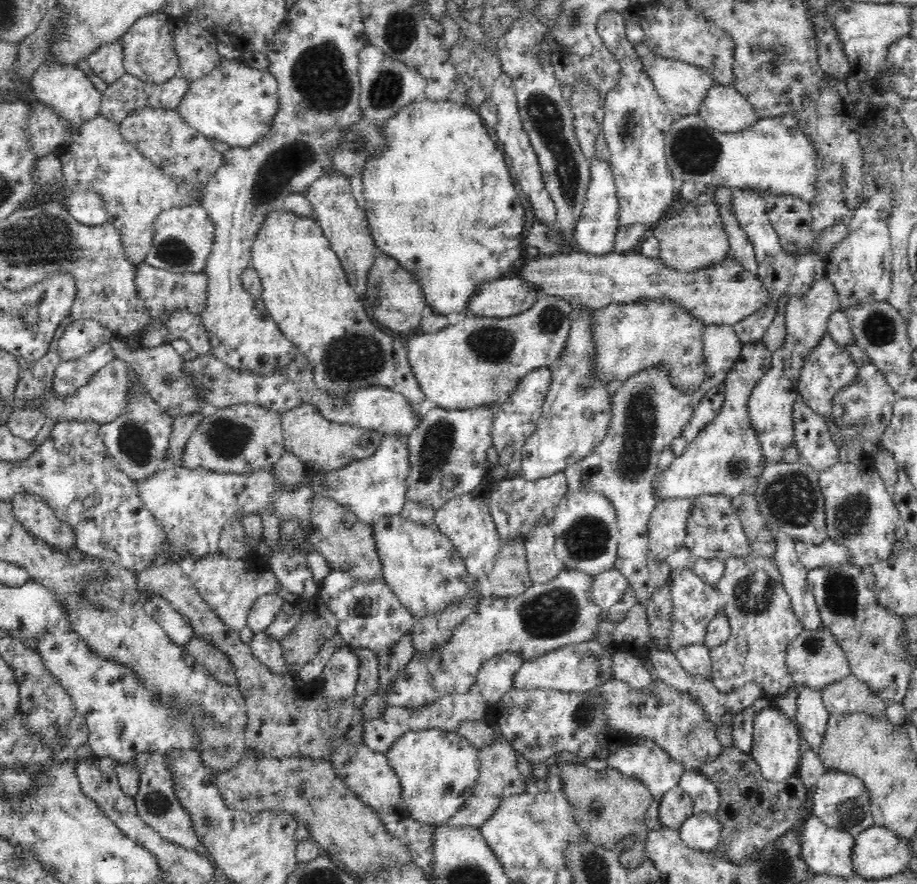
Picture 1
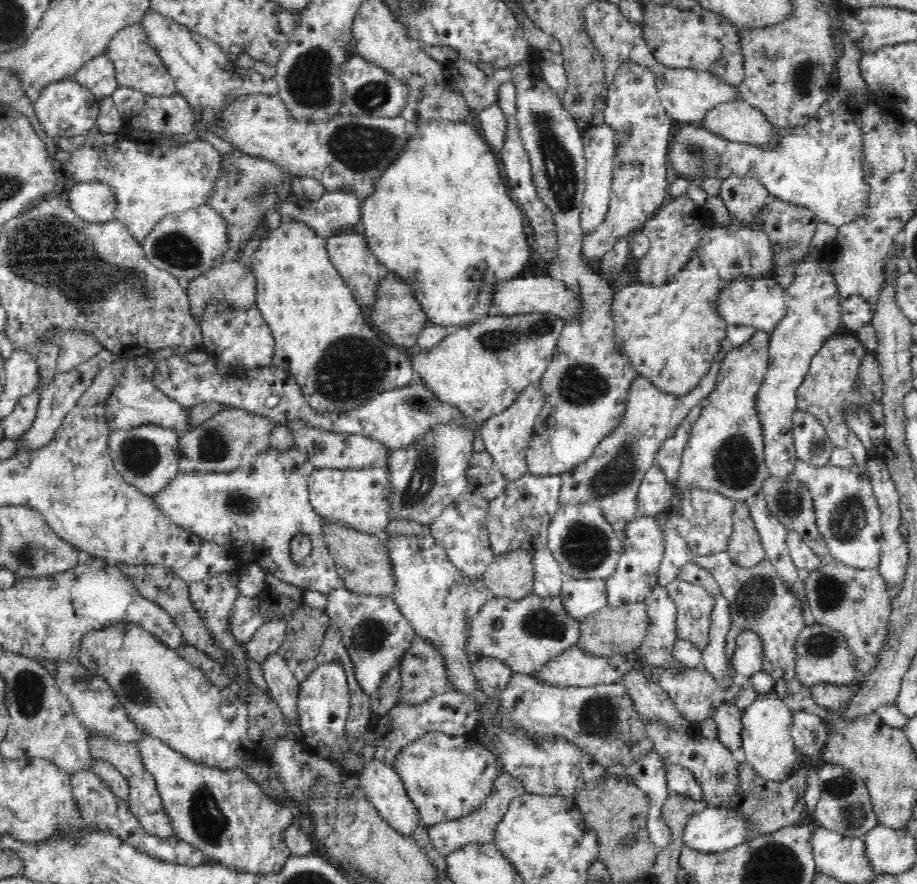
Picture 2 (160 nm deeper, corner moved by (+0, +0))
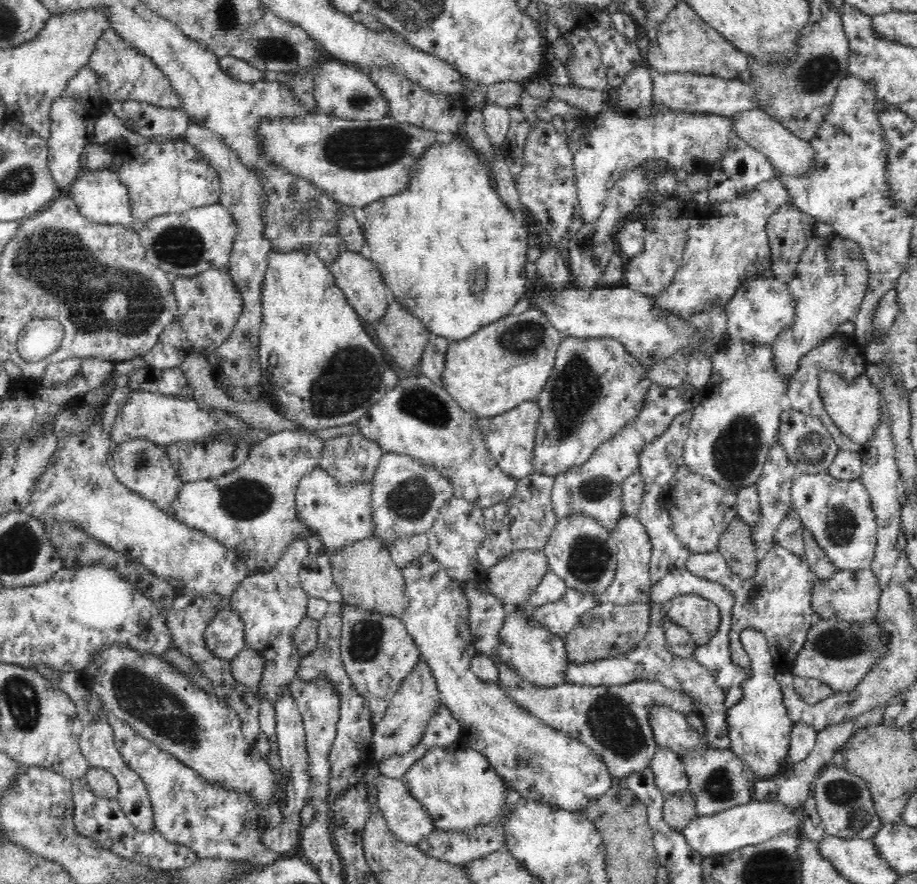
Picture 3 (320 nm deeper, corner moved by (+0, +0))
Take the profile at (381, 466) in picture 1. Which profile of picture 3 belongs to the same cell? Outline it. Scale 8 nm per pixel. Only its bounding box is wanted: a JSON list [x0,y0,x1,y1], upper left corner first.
[293,464,376,554]

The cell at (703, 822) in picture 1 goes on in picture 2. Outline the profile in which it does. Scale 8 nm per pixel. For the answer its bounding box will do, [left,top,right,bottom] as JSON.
[683,806,746,853]

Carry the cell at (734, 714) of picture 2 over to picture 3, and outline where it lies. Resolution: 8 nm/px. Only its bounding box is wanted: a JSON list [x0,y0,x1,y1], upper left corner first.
[563,600,731,749]

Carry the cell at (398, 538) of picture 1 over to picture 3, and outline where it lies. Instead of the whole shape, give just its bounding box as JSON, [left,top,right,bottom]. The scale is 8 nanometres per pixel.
[401,551,613,811]

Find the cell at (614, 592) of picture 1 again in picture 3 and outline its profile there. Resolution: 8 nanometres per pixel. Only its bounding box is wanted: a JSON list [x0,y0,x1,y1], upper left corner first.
[524,587,604,637]

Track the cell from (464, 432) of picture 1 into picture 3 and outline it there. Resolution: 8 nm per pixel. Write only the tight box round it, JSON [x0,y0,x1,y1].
[372,453,454,548]

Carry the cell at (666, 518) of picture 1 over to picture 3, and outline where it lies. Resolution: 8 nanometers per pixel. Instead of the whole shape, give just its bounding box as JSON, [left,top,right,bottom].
[603,516,653,605]

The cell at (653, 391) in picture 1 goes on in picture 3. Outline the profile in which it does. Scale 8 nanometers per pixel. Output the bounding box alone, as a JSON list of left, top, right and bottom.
[551,384,705,531]

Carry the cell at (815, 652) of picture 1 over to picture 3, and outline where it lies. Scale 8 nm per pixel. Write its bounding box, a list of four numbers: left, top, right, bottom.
[791,618,887,693]

